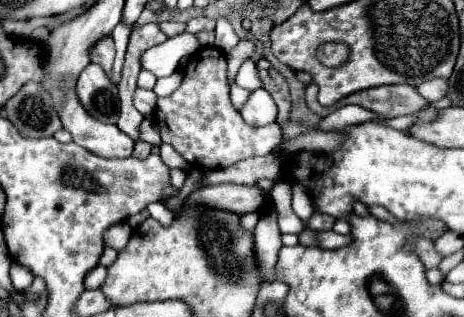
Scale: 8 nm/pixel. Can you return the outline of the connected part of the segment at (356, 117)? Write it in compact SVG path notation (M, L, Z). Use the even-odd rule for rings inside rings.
M346 105L346 107L340 107L336 109L334 113L330 113L328 117L324 117L320 121L320 127L326 131L326 129L342 129L342 127L348 127L348 125L356 125L356 123L366 123L373 119L380 119L376 113L370 113L368 109L362 109L358 105Z

